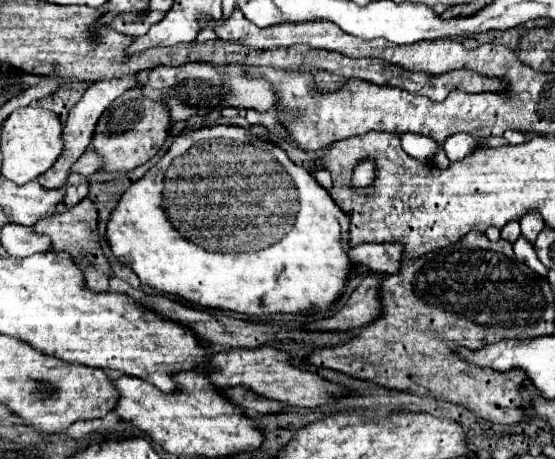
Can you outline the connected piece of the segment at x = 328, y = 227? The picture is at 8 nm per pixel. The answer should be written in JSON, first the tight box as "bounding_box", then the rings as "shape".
{"bounding_box":[107,147,353,317],"shape":[[[277,147],[277,159],[285,163],[293,183],[297,183],[297,191],[301,191],[295,223],[279,243],[237,255],[207,251],[173,227],[163,207],[163,181],[169,159],[173,155],[165,153],[143,179],[123,193],[107,223],[107,241],[113,255],[127,263],[145,285],[209,309],[229,309],[251,317],[311,309],[325,311],[343,295],[347,277],[353,271],[353,261],[349,259],[349,215],[339,209],[305,167],[289,161],[283,149]]]}

